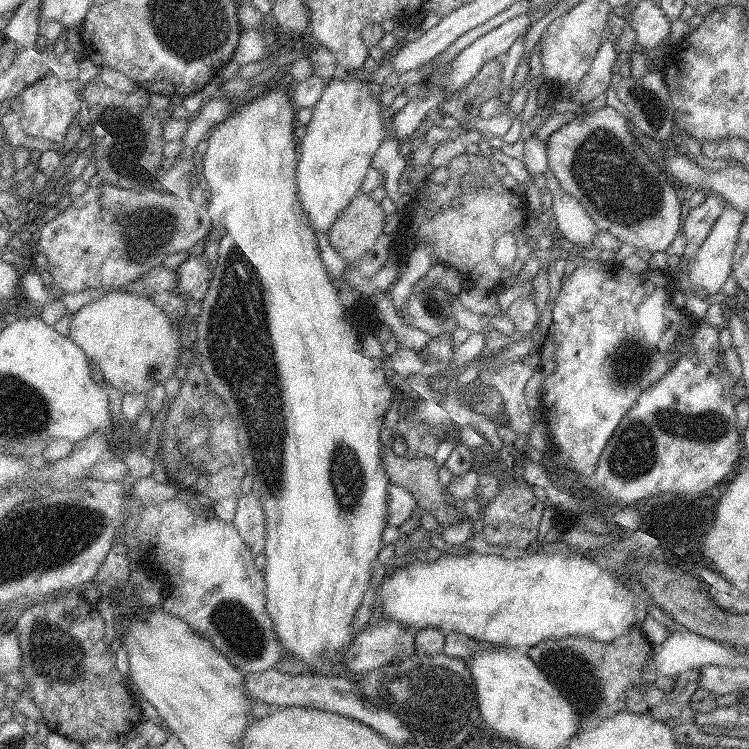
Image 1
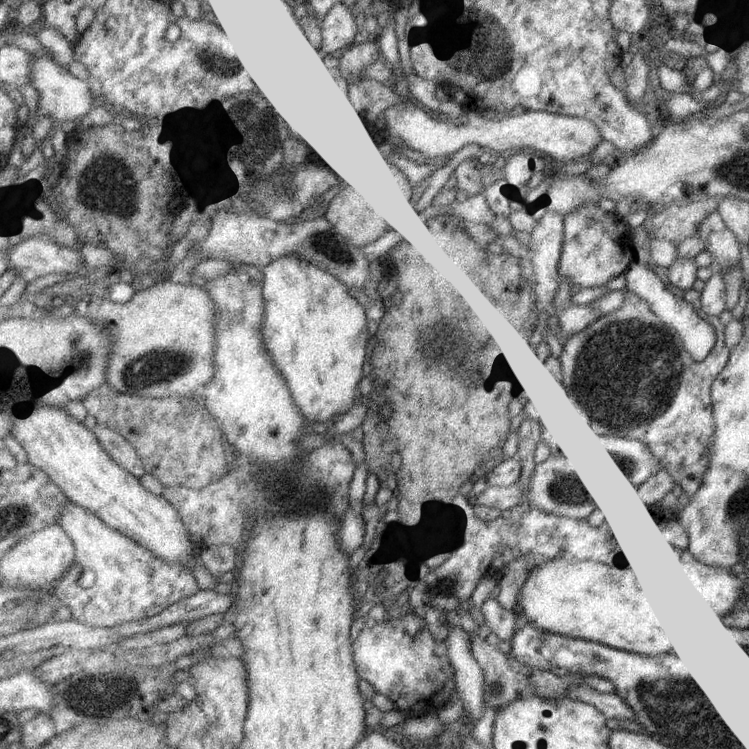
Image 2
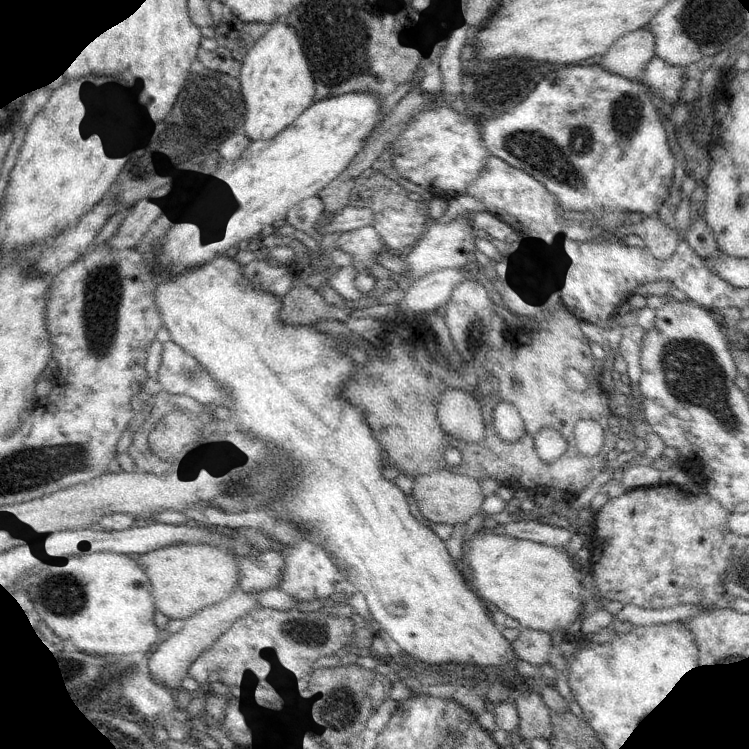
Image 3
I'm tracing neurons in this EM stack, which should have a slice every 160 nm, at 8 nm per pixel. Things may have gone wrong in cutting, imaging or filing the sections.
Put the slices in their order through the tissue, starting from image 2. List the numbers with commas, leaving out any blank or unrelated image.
2, 1, 3

